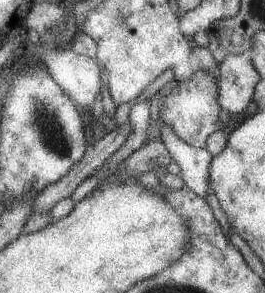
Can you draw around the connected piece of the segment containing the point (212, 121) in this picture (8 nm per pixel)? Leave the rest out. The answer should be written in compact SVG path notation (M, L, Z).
M196 68L189 81L183 81L179 85L173 83L168 90L160 94L158 117L165 121L167 127L173 127L175 133L189 145L206 148L208 139L225 126L219 119L222 109L219 105L219 92L218 78Z

